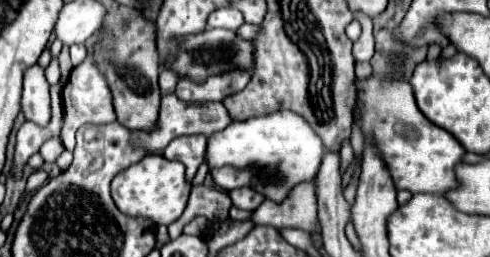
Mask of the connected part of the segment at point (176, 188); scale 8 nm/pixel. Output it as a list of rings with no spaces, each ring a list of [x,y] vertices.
[[[145,155],[139,163],[115,175],[111,181],[111,197],[119,211],[131,217],[151,219],[155,225],[171,225],[185,211],[191,183],[169,183],[169,181],[187,181],[185,167],[179,161],[169,161],[163,155]]]

